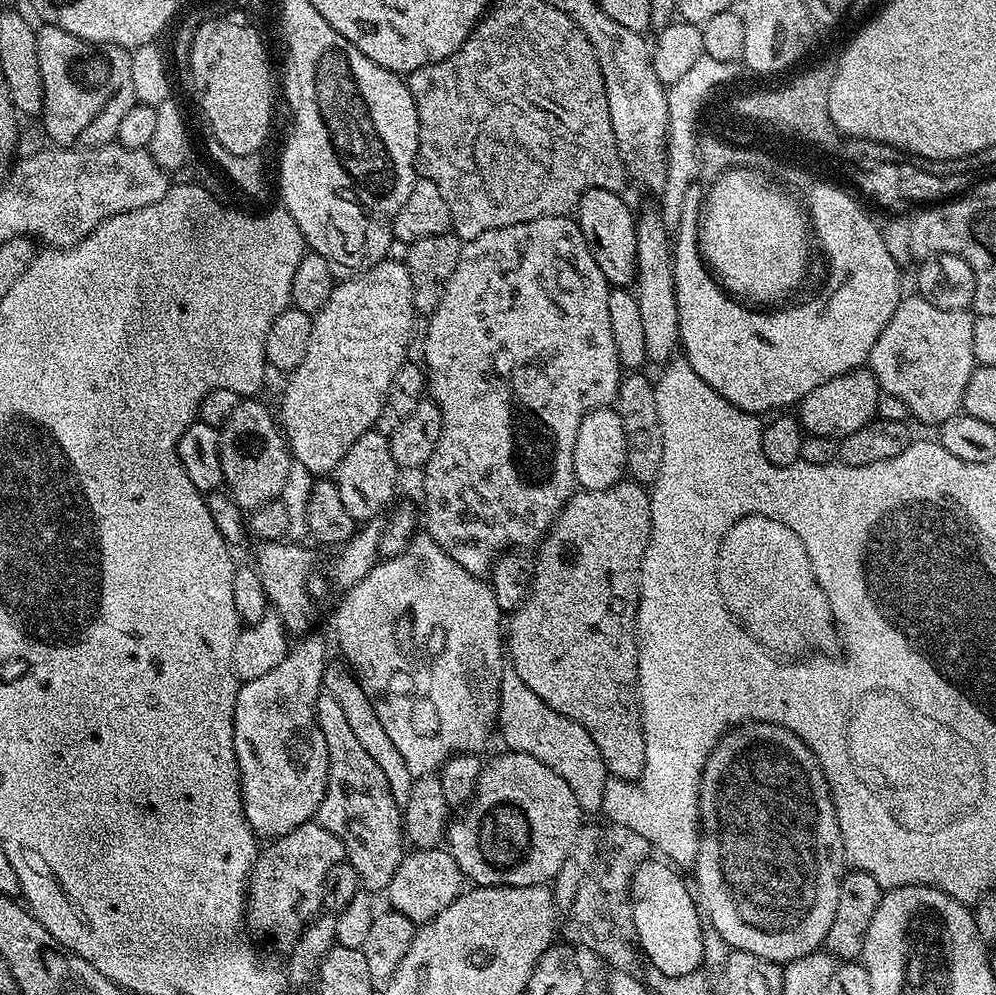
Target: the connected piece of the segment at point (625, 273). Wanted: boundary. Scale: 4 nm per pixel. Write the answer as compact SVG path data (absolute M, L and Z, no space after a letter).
M591 188L578 205L578 223L598 270L608 279L609 285L628 286L636 278L636 221L620 192Z

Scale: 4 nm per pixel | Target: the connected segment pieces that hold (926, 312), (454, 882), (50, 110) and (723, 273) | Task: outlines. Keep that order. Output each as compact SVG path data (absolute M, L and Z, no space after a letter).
M905 295L901 299L890 322L886 322L886 330L878 334L878 342L874 342L867 363L880 384L881 393L900 398L908 407L908 415L913 421L916 419L924 424L938 426L946 422L946 418L961 411L960 403L962 394L966 394L966 382L970 382L970 374L973 368L977 367L972 353L973 317L967 311L938 310L938 306L930 306L930 302L923 300L920 295L911 295Z
M447 847L422 848L409 853L397 868L391 869L386 895L392 903L389 904L391 911L406 914L406 918L419 926L428 923L442 910L446 910L450 902L458 899L460 893L465 891L466 877L458 866L456 856Z
M44 24L37 31L38 67L42 70L44 87L44 132L57 148L99 148L116 140L118 125L129 106L137 103L130 82L131 55L114 44L91 44L53 24Z
M729 169L707 189L698 224L701 257L724 290L742 300L776 302L802 280L808 264L808 224L786 198L766 192L746 170Z

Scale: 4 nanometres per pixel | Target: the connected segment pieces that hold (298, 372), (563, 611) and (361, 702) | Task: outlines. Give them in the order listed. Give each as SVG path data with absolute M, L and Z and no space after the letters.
M385 258L379 264L375 264L373 268L367 269L359 274L352 274L335 285L330 294L330 302L326 302L323 310L312 316L312 329L310 330L310 346L306 346L306 358L298 367L287 377L288 385L284 388L284 397L280 400L280 412L278 408L278 420L282 425L284 439L288 441L288 451L295 463L300 464L308 472L320 472L316 474L332 474L335 473L337 466L342 462L342 458L346 458L346 450L350 450L350 446L354 446L354 442L358 442L358 438L362 438L362 434L373 431L376 419L380 416L380 411L385 411L388 402L388 391L394 382L394 374L398 374L398 370L406 362L404 356L408 352L408 339L412 336L412 316L414 317L414 309L412 307L412 287L410 286L410 274L408 273L407 263Z
M621 482L601 492L577 491L565 504L563 510L556 515L556 523L552 525L546 539L539 545L540 557L534 560L532 591L528 601L517 612L511 613L512 625L506 628L506 656L510 666L558 714L578 722L594 738L594 746L598 746L598 754L602 754L602 762L606 766L609 777L617 780L639 780L644 775L644 768L650 761L646 758L646 742L644 731L640 725L640 706L636 699L636 603L640 600L640 567L646 554L648 535L650 534L650 506L652 505L645 485L635 482Z
M329 663L325 667L324 688L327 695L332 696L334 702L338 702L338 706L342 706L342 714L346 714L346 722L350 722L350 730L354 730L354 734L358 734L358 742L362 742L366 754L370 754L370 758L374 758L378 770L382 770L382 774L386 778L386 786L390 790L394 802L403 810L406 801L410 798L414 779L413 769L406 766L402 754L398 754L398 746L394 746L394 742L390 742L390 737L386 735L386 730L382 730L382 722L378 722L378 714L374 714L374 706L370 702L370 698L366 698L366 690L362 690L362 686L356 681L351 667L340 664Z

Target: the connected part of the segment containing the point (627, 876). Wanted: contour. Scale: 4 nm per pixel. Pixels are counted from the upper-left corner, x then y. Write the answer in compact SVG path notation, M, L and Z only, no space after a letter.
M632 860L632 864L628 864L628 868L590 868L587 873L588 877L582 879L576 888L576 894L566 922L563 921L558 930L560 938L563 937L572 944L584 946L594 952L606 960L613 971L630 974L637 978L642 976L641 972L646 966L643 953L635 942L635 928L631 915L632 904L628 902L628 890L633 878L641 871L645 862L645 860Z

